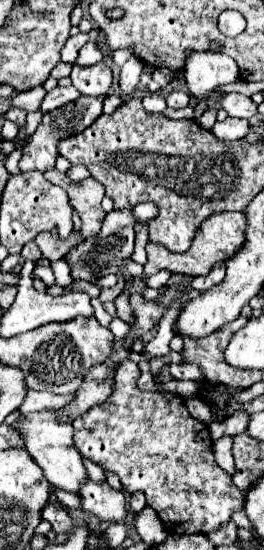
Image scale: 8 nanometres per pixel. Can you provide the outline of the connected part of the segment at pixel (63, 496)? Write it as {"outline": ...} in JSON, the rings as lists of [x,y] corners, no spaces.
{"outline":[[[53,486],[53,494],[55,494],[55,498],[63,504],[63,506],[67,506],[67,508],[79,508],[79,496],[77,494],[73,494],[73,492],[65,492],[65,490],[61,490],[61,488],[55,488]]]}

